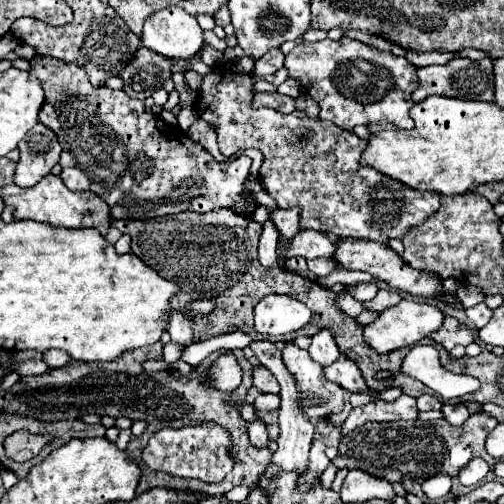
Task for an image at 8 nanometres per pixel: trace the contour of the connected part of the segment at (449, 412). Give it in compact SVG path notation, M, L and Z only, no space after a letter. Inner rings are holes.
M458 403L458 405L444 405L444 407L442 407L442 413L444 413L446 421L452 423L452 425L462 425L462 423L470 417L470 413L468 413L468 409L466 409L464 403Z

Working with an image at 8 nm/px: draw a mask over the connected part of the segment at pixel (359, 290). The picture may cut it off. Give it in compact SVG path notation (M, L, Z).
M356 283L356 285L348 285L348 293L356 299L356 301L370 301L376 293L378 287L374 283Z

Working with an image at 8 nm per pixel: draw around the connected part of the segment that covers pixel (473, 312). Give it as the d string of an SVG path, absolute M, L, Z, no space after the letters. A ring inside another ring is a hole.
M478 303L478 305L470 307L470 309L466 309L466 315L478 329L482 329L492 319L492 309L488 309L486 303Z

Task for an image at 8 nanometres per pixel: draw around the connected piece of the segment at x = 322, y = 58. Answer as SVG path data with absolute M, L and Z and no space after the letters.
M344 37L340 41L332 39L324 39L318 43L302 41L286 55L284 67L288 69L288 77L300 81L306 95L310 95L318 103L322 121L330 121L346 131L352 131L356 125L368 125L380 121L388 121L402 129L412 129L414 125L410 117L410 107L414 105L414 101L410 95L416 89L416 67L406 57L394 57L392 53L378 51L356 39Z

